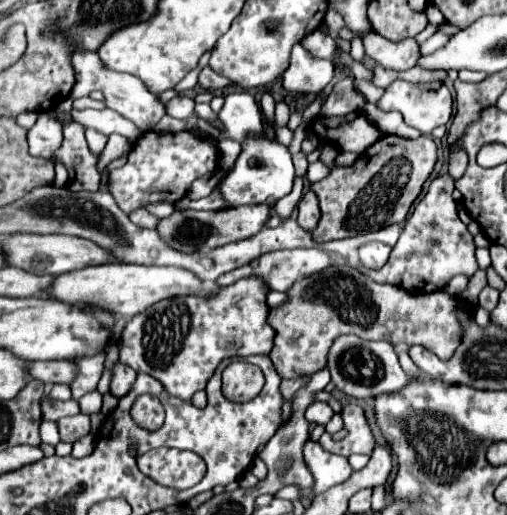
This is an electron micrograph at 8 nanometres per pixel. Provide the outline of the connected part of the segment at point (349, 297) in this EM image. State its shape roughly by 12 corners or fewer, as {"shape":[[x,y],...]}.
{"shape":[[350,265],[296,281],[270,309],[282,379],[326,367],[342,333],[450,359],[466,291],[422,295]]}

